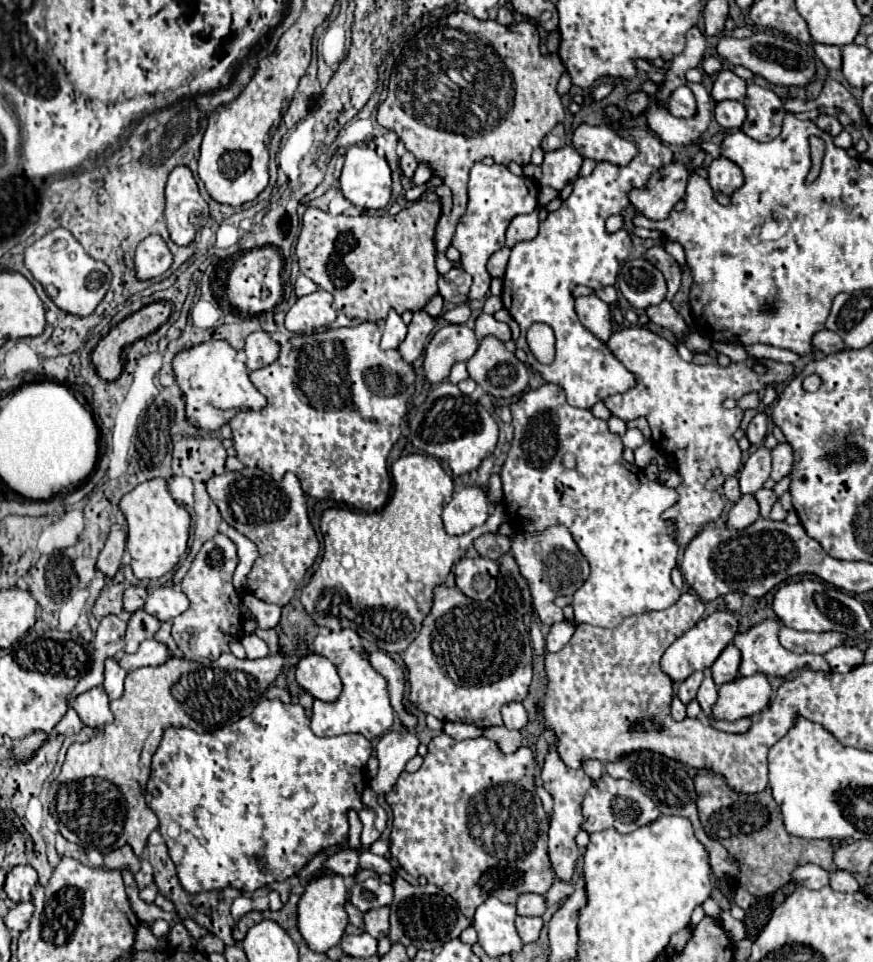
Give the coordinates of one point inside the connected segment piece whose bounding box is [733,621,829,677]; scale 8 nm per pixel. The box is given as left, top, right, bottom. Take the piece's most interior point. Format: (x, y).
(760, 651)

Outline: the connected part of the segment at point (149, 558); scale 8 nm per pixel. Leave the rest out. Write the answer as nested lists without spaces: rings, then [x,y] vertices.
[[[151,479],[137,485],[121,499],[121,509],[127,517],[129,537],[127,553],[131,555],[131,569],[137,579],[159,579],[169,573],[187,549],[189,539],[189,513],[183,505],[175,503],[165,479]]]

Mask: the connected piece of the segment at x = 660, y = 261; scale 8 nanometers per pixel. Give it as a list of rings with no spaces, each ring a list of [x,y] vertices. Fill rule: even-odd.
[[[663,245],[651,247],[651,249],[645,253],[645,259],[647,259],[649,263],[653,263],[653,265],[665,275],[667,287],[669,287],[667,299],[671,301],[673,295],[675,295],[677,289],[679,289],[679,283],[681,283],[681,267],[679,267],[679,263],[663,249]]]

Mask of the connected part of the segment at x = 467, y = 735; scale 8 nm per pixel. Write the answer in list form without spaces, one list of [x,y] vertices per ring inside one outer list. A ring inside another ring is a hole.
[[[445,723],[443,733],[447,733],[449,737],[461,741],[461,739],[471,739],[471,737],[481,737],[483,729],[477,725],[467,725],[467,723]]]

